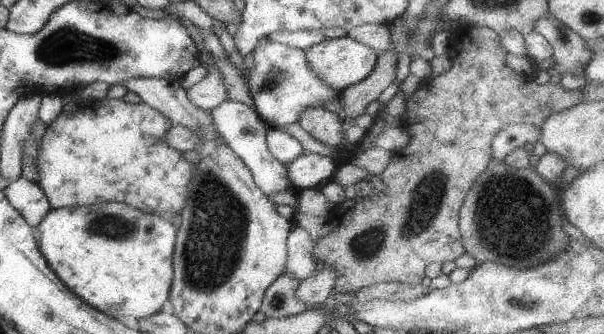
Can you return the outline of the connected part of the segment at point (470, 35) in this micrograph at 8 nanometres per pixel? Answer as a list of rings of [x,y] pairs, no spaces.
[[[457,22],[452,30],[449,31],[447,57],[452,61],[451,68],[447,72],[441,73],[439,76],[428,78],[423,81],[414,90],[405,101],[405,114],[402,116],[401,125],[408,132],[408,143],[399,150],[392,153],[389,159],[389,164],[380,174],[380,179],[383,181],[384,189],[377,196],[370,199],[363,199],[355,202],[354,206],[343,212],[336,223],[331,225],[331,230],[320,238],[317,238],[312,246],[312,257],[319,266],[331,267],[334,270],[335,278],[332,288],[333,294],[339,293],[354,293],[361,287],[366,287],[377,283],[405,283],[409,286],[416,285],[421,282],[424,277],[423,269],[430,262],[454,261],[458,256],[464,253],[463,245],[460,244],[460,229],[459,229],[459,209],[467,191],[472,187],[473,181],[477,175],[491,162],[492,148],[491,143],[493,137],[506,125],[527,123],[534,127],[540,128],[546,116],[551,113],[559,112],[561,109],[566,109],[581,102],[582,94],[577,90],[565,91],[558,84],[544,83],[537,84],[531,77],[522,74],[517,74],[512,67],[507,66],[504,61],[504,55],[507,54],[504,48],[500,46],[498,36],[495,31],[489,30],[487,27],[476,27],[475,25],[465,25],[464,22]]]

